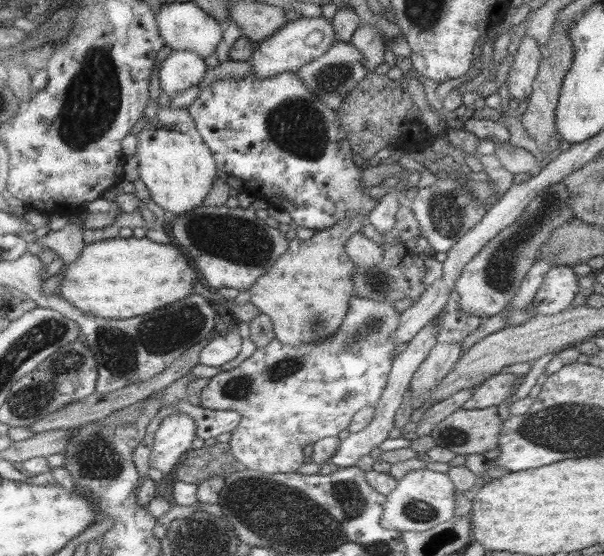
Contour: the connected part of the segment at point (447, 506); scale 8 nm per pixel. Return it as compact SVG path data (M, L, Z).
M429 469L414 470L406 474L388 495L384 504L381 525L402 532L424 532L455 516L457 489L447 473Z

